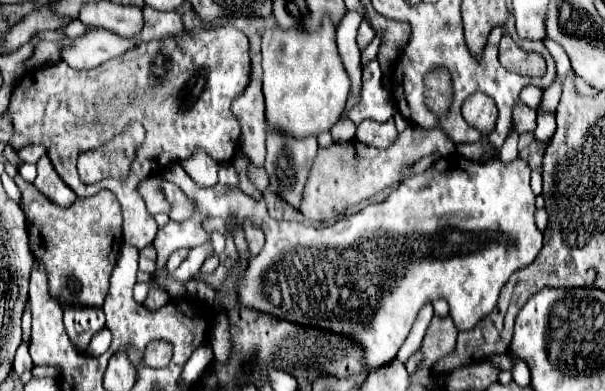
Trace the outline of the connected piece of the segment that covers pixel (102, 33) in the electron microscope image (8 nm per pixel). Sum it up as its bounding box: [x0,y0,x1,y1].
[61,30,135,70]

